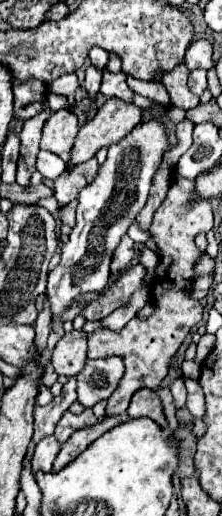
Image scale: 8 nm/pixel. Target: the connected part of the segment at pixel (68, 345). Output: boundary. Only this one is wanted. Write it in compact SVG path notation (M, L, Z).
M73 330L65 334L57 342L51 362L57 374L63 374L63 376L79 374L79 370L83 370L87 362L87 332Z

